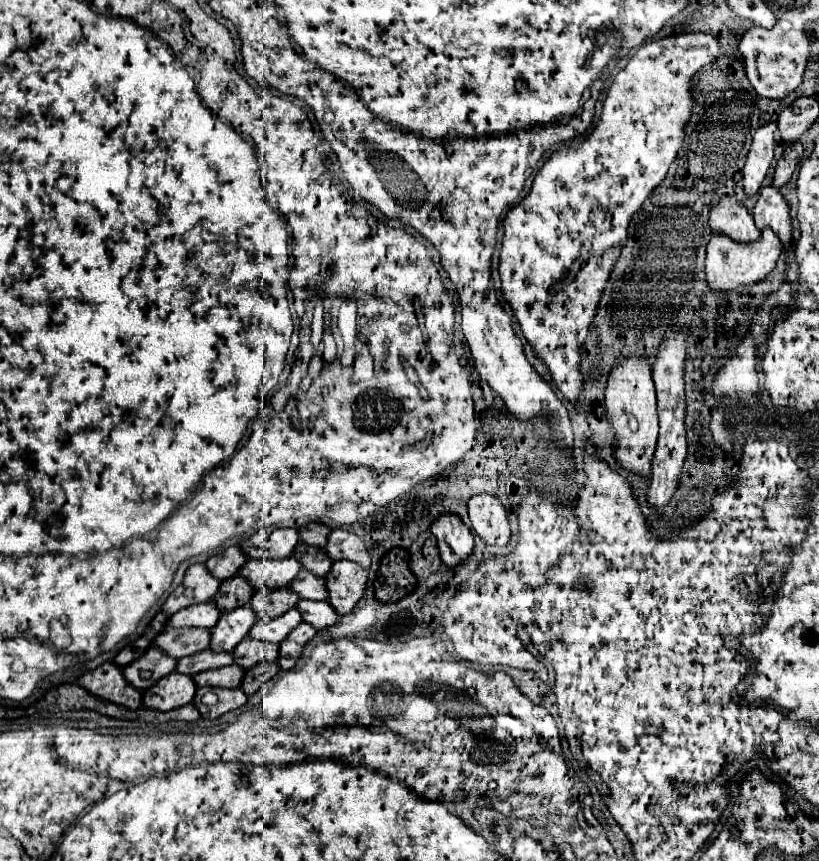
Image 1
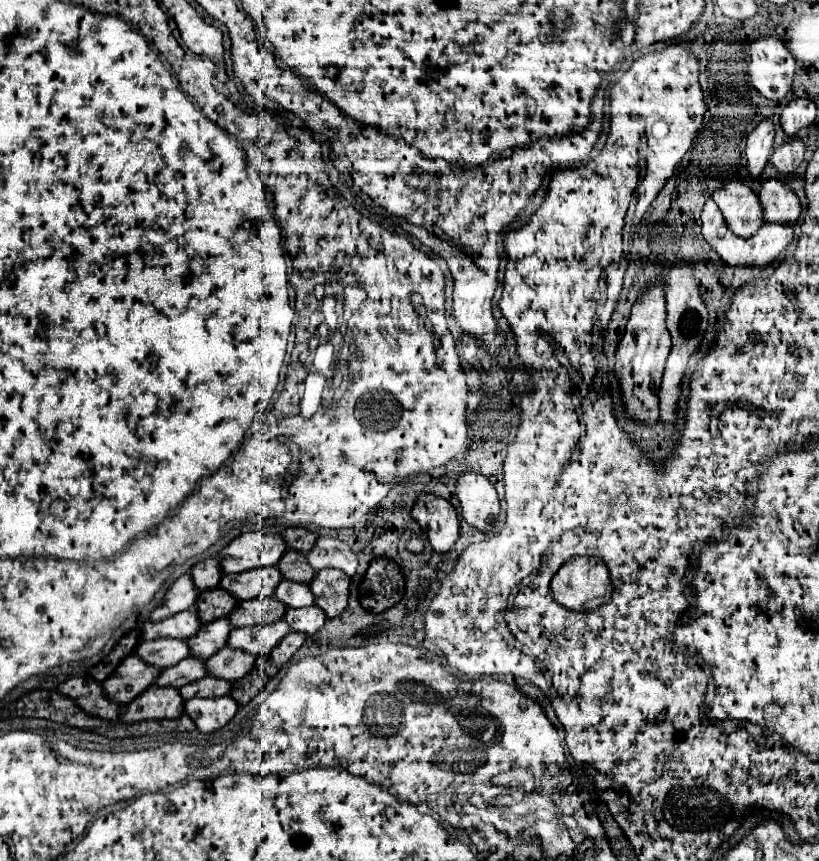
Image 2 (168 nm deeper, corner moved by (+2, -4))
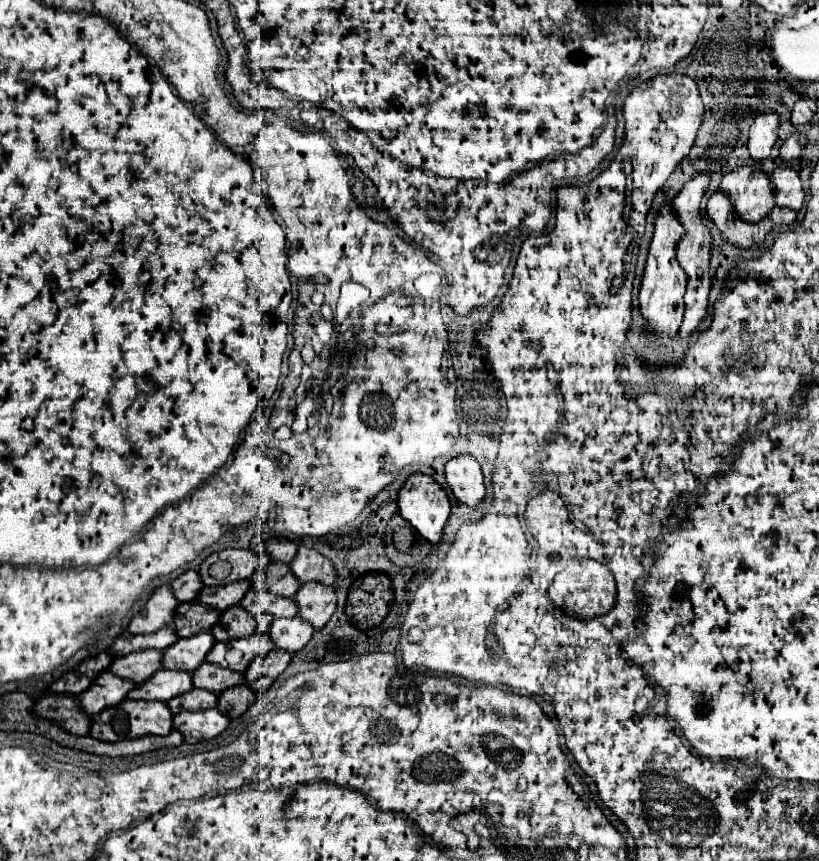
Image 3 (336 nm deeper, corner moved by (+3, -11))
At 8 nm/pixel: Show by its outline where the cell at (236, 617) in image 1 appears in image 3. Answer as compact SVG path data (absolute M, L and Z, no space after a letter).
M197 633L189 639L177 639L171 647L163 651L161 663L165 669L191 673L205 661L205 655L213 647L213 643L215 639L209 633Z

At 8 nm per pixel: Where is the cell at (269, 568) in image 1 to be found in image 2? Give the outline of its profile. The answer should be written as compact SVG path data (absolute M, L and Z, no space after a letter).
M264 566L240 574L224 574L220 580L220 588L234 594L238 600L252 600L274 596L274 590L282 582L282 578L284 576L278 566Z

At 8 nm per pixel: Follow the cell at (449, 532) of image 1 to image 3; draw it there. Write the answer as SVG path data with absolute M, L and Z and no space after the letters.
M413 473L397 493L397 505L403 519L407 519L419 535L437 543L443 527L451 515L451 503L445 489L429 475Z

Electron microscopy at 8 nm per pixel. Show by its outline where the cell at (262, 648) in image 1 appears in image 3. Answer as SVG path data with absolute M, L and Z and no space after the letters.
M201 663L193 675L193 687L199 687L199 689L205 689L205 691L213 691L213 693L221 693L229 687L235 687L235 685L241 685L243 683L243 675L237 673L237 671L229 671L229 669L223 669L223 667L215 667L211 663Z

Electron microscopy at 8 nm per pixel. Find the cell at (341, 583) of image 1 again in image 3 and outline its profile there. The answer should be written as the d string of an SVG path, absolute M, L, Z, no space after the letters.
M323 583L301 585L293 595L293 601L297 603L297 615L301 617L301 621L309 623L313 629L325 627L337 607L335 587L327 587Z

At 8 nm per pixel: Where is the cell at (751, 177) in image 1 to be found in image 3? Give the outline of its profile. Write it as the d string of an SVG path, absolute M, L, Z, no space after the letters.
M761 113L755 117L749 133L749 153L753 159L761 161L769 157L775 141L777 141L777 129L779 129L779 115L777 113Z

